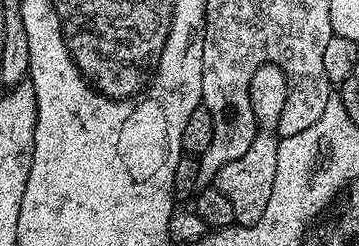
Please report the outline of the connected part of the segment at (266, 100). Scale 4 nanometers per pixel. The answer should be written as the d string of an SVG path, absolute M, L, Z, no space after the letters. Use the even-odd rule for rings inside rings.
M267 62L265 66L259 66L250 76L248 95L252 101L252 110L258 116L262 116L263 128L257 129L254 136L254 144L246 148L246 156L238 160L230 160L226 168L216 173L214 188L230 200L234 207L235 225L253 226L262 220L262 212L266 212L266 203L270 200L270 192L274 189L274 172L278 165L278 144L280 138L277 127L280 124L280 113L284 107L284 101L288 95L288 81L280 68ZM264 126L268 130L264 130Z

